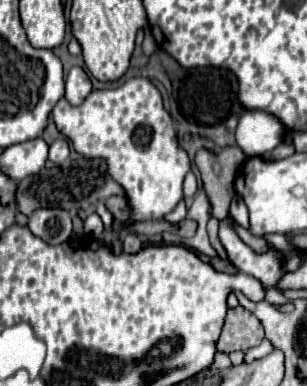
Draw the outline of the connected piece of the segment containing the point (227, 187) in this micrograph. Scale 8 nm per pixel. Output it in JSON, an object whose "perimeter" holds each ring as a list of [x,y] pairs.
{"perimeter":[[[226,147],[220,153],[210,153],[206,149],[196,153],[196,165],[202,171],[204,191],[208,195],[212,217],[230,217],[230,203],[234,199],[234,173],[242,163],[240,147]]]}

